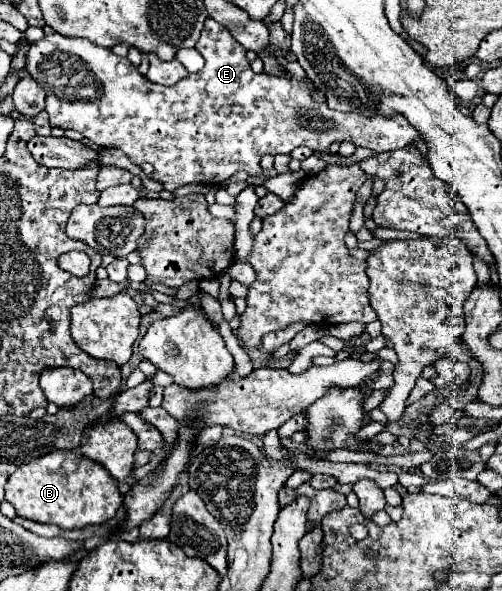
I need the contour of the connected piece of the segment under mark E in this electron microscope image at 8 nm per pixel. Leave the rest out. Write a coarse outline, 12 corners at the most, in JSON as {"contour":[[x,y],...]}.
{"contour":[[210,17],[172,87],[52,33],[26,71],[50,125],[120,149],[170,193],[262,155],[422,139],[400,113],[314,103],[254,73]]}

